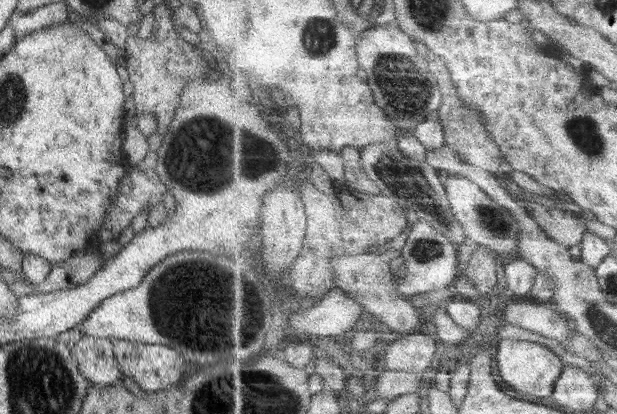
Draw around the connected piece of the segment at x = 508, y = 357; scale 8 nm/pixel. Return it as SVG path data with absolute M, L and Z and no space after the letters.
M501 339L496 344L496 360L503 382L521 395L528 394L537 398L551 398L554 395L555 381L563 373L563 361L551 349L539 343L517 339Z

